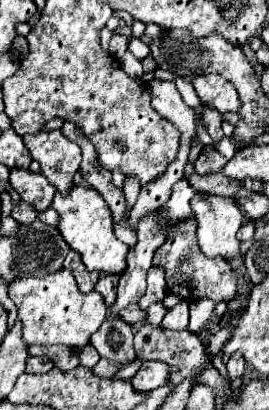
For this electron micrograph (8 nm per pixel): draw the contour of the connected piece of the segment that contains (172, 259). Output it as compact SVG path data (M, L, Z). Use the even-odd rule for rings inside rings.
M186 224L182 230L172 230L168 240L154 252L154 266L162 266L166 272L168 290L178 294L184 300L210 298L214 302L230 300L236 292L236 274L224 258L206 258L198 250L196 242L196 224Z

